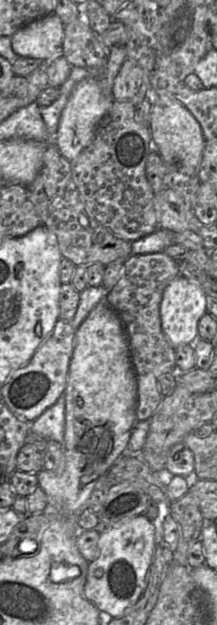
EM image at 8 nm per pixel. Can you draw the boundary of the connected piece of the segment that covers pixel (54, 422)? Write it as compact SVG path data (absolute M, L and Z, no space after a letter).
M64 393L58 400L46 409L37 419L29 423L29 432L41 436L48 440L55 440L63 445L64 451L64 435L65 435L65 396Z

